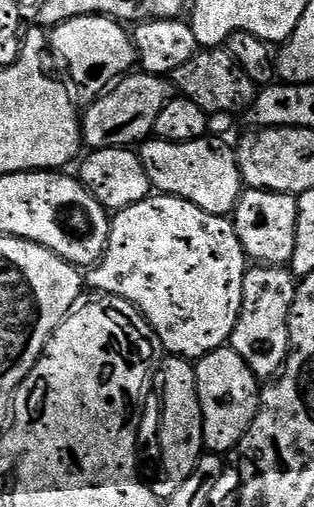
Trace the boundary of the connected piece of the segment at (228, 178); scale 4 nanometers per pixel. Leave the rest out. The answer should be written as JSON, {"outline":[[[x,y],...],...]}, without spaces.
{"outline":[[[213,136],[191,142],[146,140],[141,143],[140,157],[144,164],[144,172],[148,172],[151,187],[158,194],[171,194],[174,198],[183,198],[196,204],[196,208],[204,208],[204,212],[233,215],[238,197],[244,189],[238,156],[233,145],[229,146]]]}

